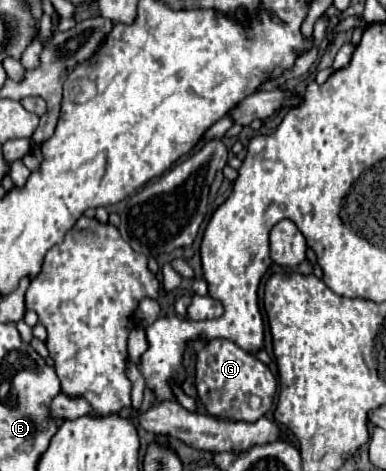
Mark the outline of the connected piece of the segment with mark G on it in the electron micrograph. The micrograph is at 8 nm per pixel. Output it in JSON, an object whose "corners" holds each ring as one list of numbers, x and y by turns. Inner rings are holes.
{"corners":[[210,340,196,358,196,390,206,410,216,418,256,422,274,402,276,378,254,354,230,340]]}

